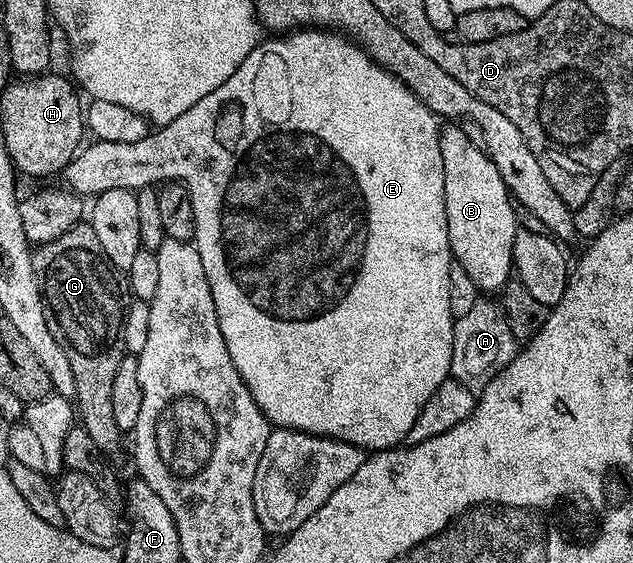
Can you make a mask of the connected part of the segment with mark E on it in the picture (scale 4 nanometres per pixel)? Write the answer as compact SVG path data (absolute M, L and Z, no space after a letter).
M308 28L306 30L292 30L280 35L275 40L264 39L213 94L205 94L201 102L196 102L181 114L181 118L173 118L173 122L160 124L154 130L148 131L141 142L101 142L95 140L88 143L76 155L75 159L63 169L61 180L70 191L80 198L94 198L100 196L105 190L114 188L129 188L138 190L144 186L158 186L164 182L182 182L187 185L187 193L191 195L193 202L193 218L195 219L194 245L197 254L201 254L201 266L205 266L205 278L209 278L209 290L213 294L213 306L217 310L217 322L221 326L221 334L225 338L225 346L229 346L229 358L233 358L233 366L237 366L237 374L249 386L249 394L257 402L260 410L267 415L276 428L292 428L302 432L312 432L315 436L328 436L334 440L344 440L364 450L382 450L402 445L407 439L409 430L413 430L413 422L417 422L417 414L421 414L421 406L433 398L433 390L441 386L451 376L451 359L453 358L453 330L455 329L456 317L451 314L449 306L449 266L453 263L451 247L449 246L449 230L445 218L445 166L441 162L441 146L439 145L439 134L441 131L440 121L435 113L427 108L421 98L402 84L392 72L380 68L358 44L352 42L348 37L335 30L323 30Z

